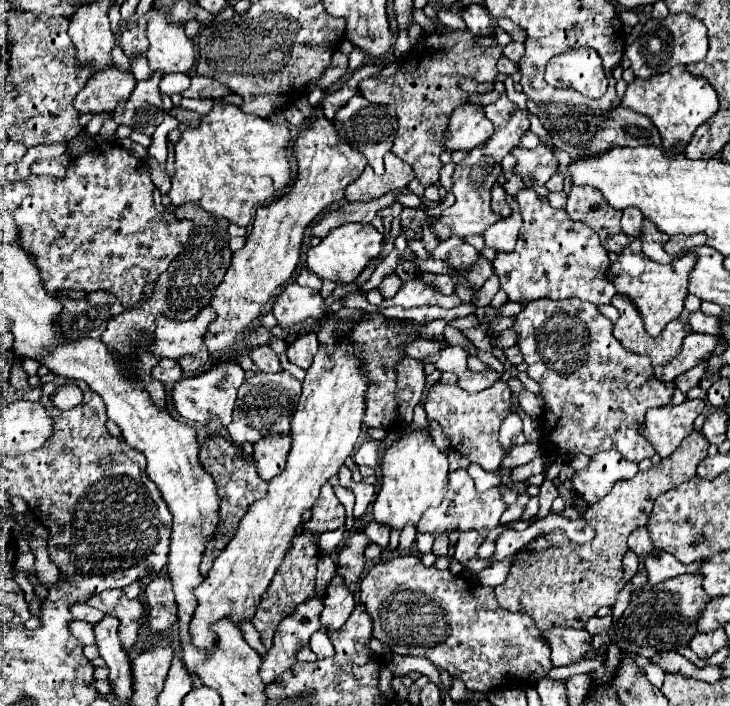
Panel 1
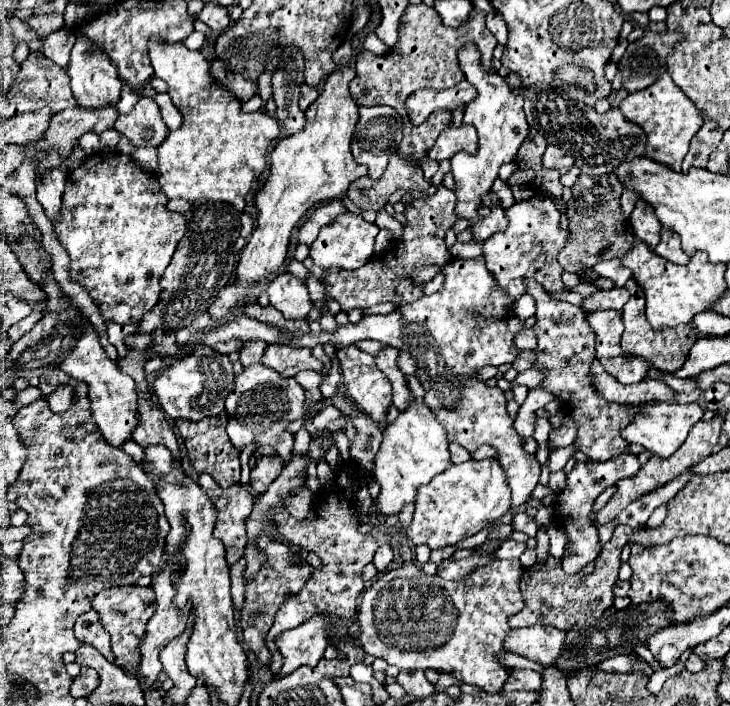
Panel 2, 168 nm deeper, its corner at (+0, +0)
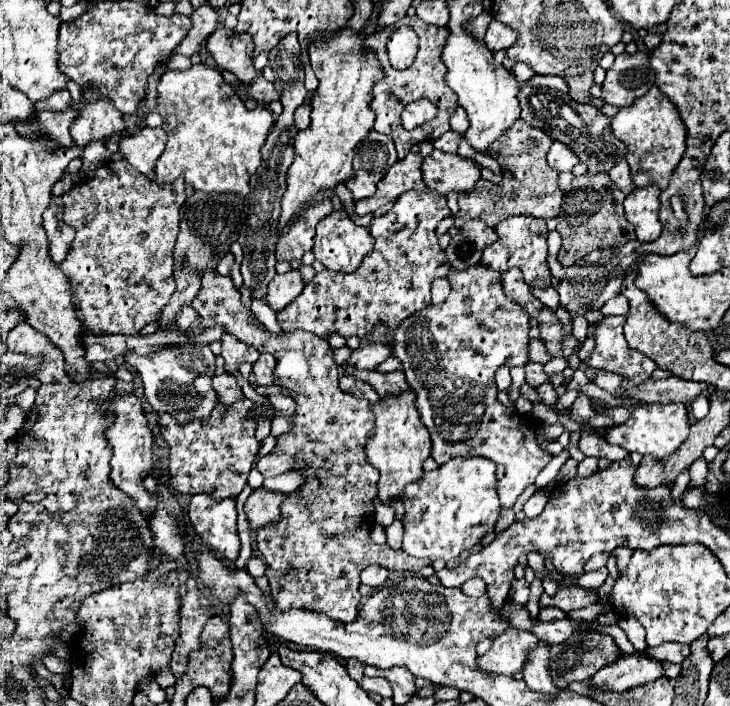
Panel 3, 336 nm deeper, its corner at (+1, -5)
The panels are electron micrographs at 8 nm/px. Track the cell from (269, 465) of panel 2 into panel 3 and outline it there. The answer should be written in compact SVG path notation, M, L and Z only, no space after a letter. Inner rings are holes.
M262 487L252 491L244 505L244 513L250 523L250 531L262 529L268 523L280 521L280 505L288 494L276 493L276 491L264 491Z

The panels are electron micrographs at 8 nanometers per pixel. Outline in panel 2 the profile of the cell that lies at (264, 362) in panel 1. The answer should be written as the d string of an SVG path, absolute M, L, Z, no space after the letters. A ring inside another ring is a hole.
M251 340L249 344L245 344L241 350L239 350L239 360L241 360L241 364L243 366L251 366L251 364L255 364L255 362L261 362L261 356L265 354L265 348L267 348L267 344L265 342L261 342L261 340Z

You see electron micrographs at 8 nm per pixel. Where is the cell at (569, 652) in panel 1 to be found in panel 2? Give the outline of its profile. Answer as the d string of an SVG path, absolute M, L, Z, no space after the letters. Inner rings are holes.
M535 624L527 628L515 628L513 632L507 634L503 644L509 652L551 666L557 662L557 656L561 656L565 648L565 636L567 636L565 630Z

